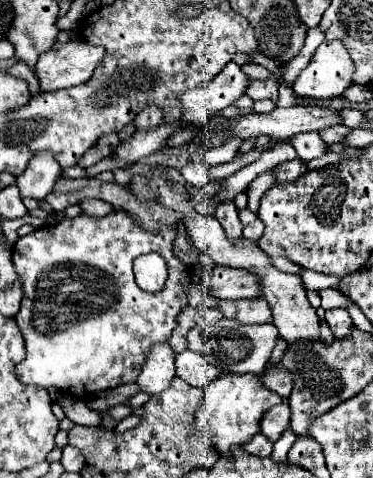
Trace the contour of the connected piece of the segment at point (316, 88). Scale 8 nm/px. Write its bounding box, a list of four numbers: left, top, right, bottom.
[293,41,355,97]

